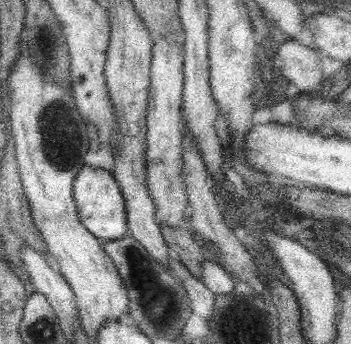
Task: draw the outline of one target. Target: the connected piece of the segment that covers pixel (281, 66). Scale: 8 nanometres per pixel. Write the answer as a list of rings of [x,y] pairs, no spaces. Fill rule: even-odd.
[[[285,40],[274,51],[271,57],[277,74],[283,75],[283,79],[295,85],[299,93],[319,91],[319,83],[323,77],[319,55],[313,48],[303,46],[295,40]]]

